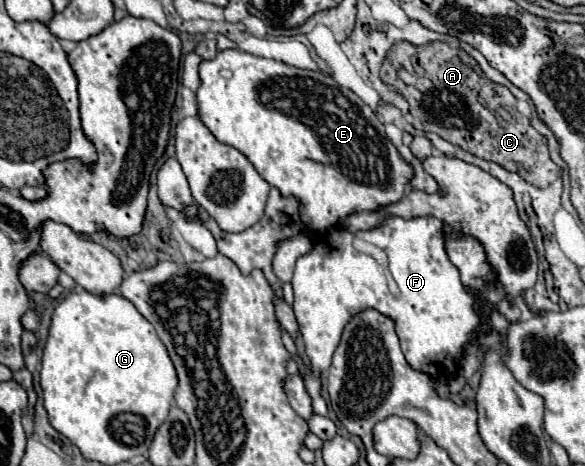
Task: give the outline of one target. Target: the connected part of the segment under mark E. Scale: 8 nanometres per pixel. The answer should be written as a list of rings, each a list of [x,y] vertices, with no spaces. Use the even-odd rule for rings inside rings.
[[[224,49],[218,51],[214,59],[202,59],[198,75],[200,87],[196,91],[196,103],[200,121],[220,143],[244,153],[254,169],[276,187],[282,197],[296,197],[300,201],[300,219],[310,229],[324,231],[336,227],[352,213],[378,211],[404,197],[414,177],[412,167],[386,137],[378,115],[330,75],[260,59],[240,49]]]

